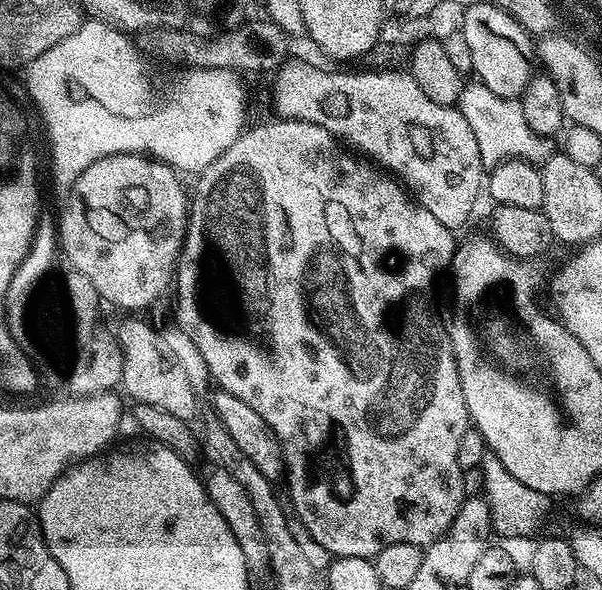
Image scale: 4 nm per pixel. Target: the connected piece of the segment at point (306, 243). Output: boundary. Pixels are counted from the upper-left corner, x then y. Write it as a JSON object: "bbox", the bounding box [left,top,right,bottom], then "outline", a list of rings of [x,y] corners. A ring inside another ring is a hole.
{"bbox":[172,118,471,558],"outline":[[[278,118],[273,122],[275,124],[247,127],[236,142],[232,142],[232,146],[228,146],[228,150],[224,150],[224,154],[220,154],[220,158],[216,158],[216,162],[197,177],[198,189],[192,192],[188,204],[186,241],[182,244],[172,285],[173,291],[178,291],[173,319],[199,347],[211,381],[221,391],[236,394],[240,402],[248,402],[248,406],[268,422],[278,437],[278,445],[282,448],[284,484],[290,487],[293,515],[308,528],[312,538],[330,552],[331,557],[372,558],[392,542],[428,545],[439,540],[448,526],[452,526],[452,518],[456,518],[467,495],[462,485],[464,473],[460,462],[456,462],[456,453],[460,438],[464,438],[466,429],[471,427],[470,415],[464,402],[450,335],[430,305],[434,275],[445,273],[454,259],[455,233],[433,214],[428,214],[428,210],[424,210],[424,206],[420,206],[395,177],[361,159],[353,160],[349,156],[351,153],[328,130],[303,120]],[[312,330],[320,342],[326,342],[324,350],[316,348],[316,352],[312,352]],[[300,344],[308,354],[298,356]]]}

